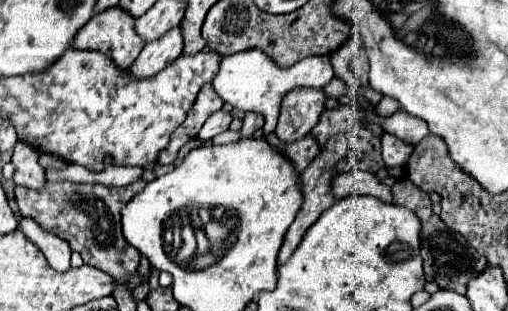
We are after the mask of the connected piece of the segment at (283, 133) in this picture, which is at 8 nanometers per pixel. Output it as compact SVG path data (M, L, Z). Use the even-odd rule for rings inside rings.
M300 87L290 91L282 99L280 117L276 125L276 137L282 143L292 143L310 133L310 129L318 123L324 111L326 95L322 89Z

